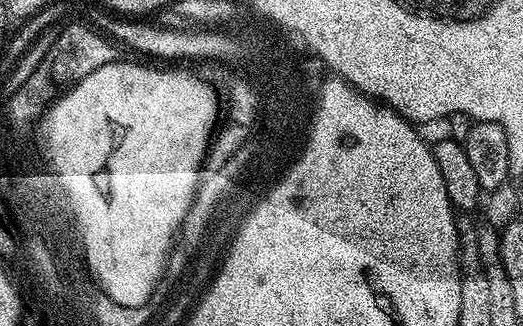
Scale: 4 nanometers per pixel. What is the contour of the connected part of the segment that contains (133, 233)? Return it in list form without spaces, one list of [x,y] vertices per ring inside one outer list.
[[[131,63],[124,65],[105,65],[94,74],[84,78],[81,89],[72,86],[68,91],[62,92],[44,114],[47,119],[47,127],[43,130],[45,149],[53,158],[53,166],[61,177],[66,177],[74,186],[89,185],[89,193],[78,191],[73,200],[75,214],[75,233],[79,238],[80,252],[83,254],[84,264],[92,276],[92,280],[106,295],[123,308],[135,309],[140,305],[148,306],[154,296],[154,289],[162,278],[166,261],[173,249],[175,238],[178,236],[188,211],[193,203],[193,197],[197,193],[198,181],[202,178],[202,166],[205,164],[206,154],[210,150],[210,144],[214,139],[215,130],[219,125],[219,115],[211,108],[211,94],[201,84],[187,79],[187,73],[177,67],[172,69],[152,69],[149,63],[132,66]]]

